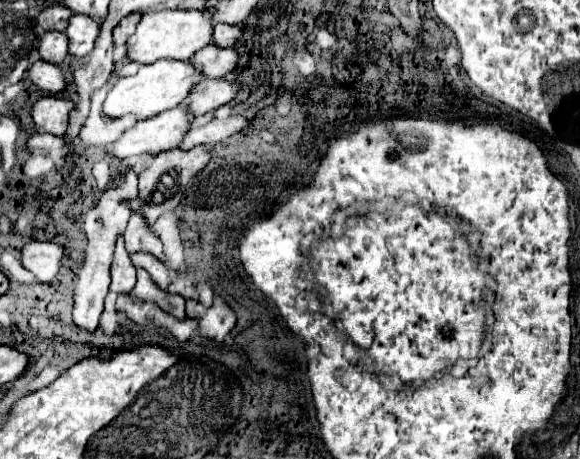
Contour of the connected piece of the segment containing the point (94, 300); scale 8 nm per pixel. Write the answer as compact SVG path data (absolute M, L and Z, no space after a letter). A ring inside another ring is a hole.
M134 172L126 174L126 186L122 190L108 190L100 200L98 200L98 210L90 210L90 214L84 216L84 234L88 238L86 254L78 270L78 282L74 286L74 310L72 310L72 320L78 328L84 328L88 332L94 332L98 328L98 318L104 310L104 298L108 294L108 284L110 284L110 262L114 254L114 244L120 234L124 234L126 222L132 216L132 212L122 206L120 202L126 198L136 196L136 186L138 178Z

